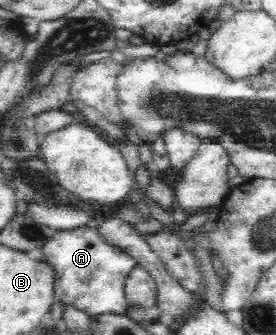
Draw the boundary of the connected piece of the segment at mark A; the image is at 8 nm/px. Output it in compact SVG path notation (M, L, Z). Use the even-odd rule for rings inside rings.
M96 224L55 232L42 248L53 269L54 298L82 310L88 317L106 313L124 315L129 309L124 285L128 274L139 266L124 250L102 241Z

